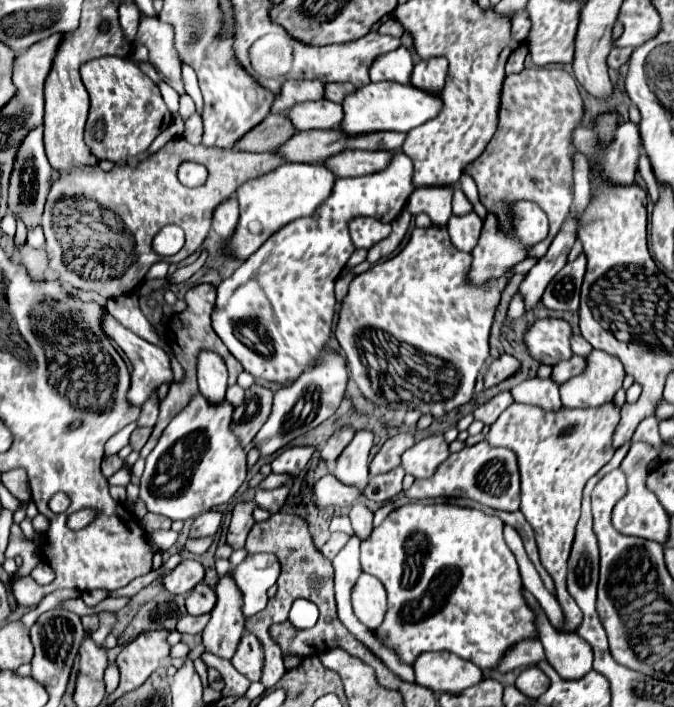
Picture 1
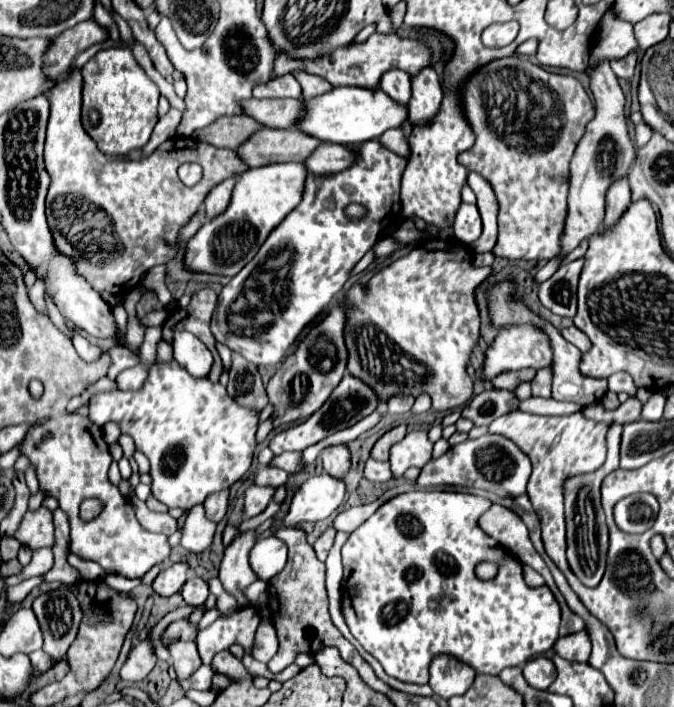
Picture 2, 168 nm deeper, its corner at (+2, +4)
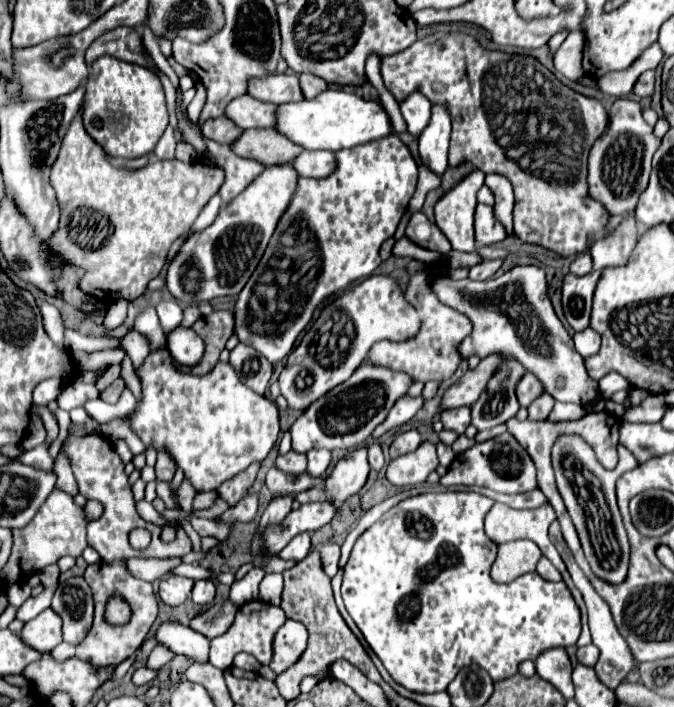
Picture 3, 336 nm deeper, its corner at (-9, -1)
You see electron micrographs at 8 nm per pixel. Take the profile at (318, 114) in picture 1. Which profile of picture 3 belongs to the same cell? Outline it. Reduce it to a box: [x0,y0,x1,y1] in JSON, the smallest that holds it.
[224,94,276,128]

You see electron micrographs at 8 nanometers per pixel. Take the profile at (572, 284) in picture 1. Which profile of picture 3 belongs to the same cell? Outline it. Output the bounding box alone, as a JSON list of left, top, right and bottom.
[562,272,600,330]

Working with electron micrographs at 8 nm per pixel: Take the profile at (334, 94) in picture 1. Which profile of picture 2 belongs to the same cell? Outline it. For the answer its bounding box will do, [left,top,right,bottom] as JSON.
[293,71,333,99]

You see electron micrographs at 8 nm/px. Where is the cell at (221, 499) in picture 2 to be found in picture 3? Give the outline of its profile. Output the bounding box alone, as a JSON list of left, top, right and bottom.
[218,464,260,506]

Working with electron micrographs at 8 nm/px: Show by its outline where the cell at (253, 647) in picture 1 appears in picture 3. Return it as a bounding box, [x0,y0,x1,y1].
[270,620,308,674]

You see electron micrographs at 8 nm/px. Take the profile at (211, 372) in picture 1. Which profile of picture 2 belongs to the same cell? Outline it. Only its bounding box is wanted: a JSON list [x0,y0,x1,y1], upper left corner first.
[173,331,213,377]

